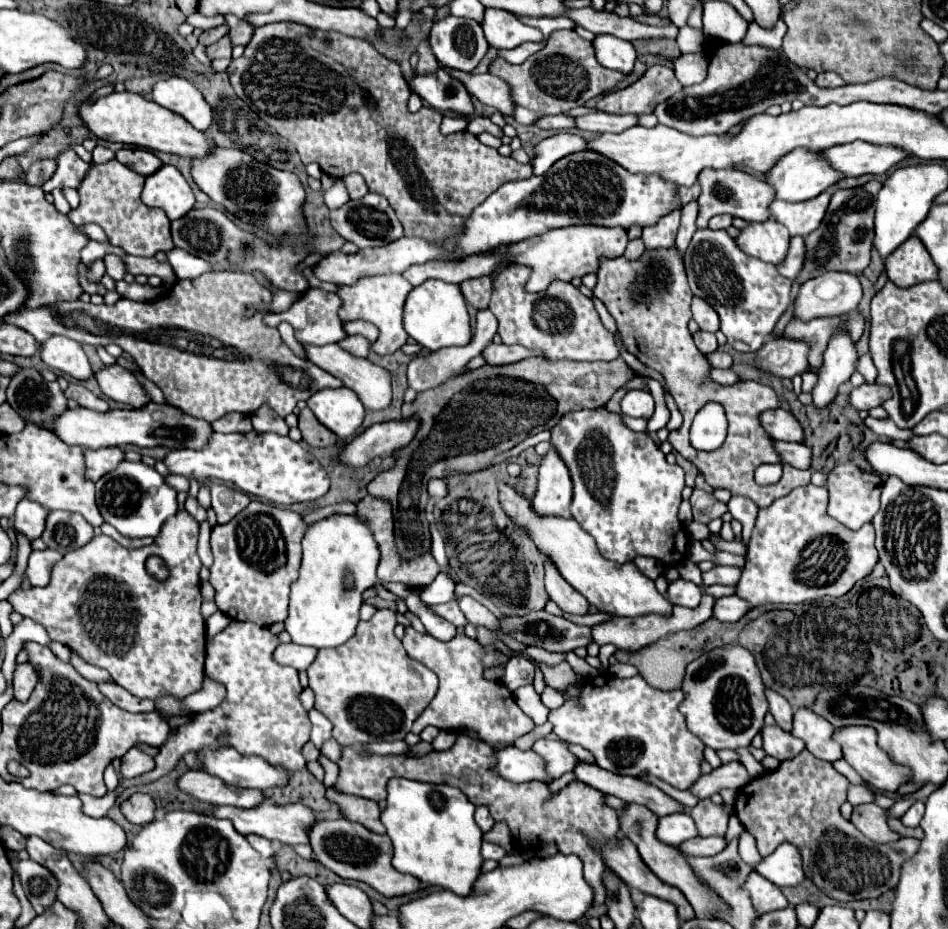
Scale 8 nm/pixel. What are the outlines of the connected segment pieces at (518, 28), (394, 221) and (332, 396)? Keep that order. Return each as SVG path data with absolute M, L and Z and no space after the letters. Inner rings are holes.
M486 9L482 27L488 45L494 49L514 49L524 41L543 41L538 29L522 25L510 11L502 9Z
M368 193L362 199L350 199L348 203L344 203L342 207L330 211L330 223L332 227L346 239L356 243L360 249L366 247L380 247L380 245L388 245L396 239L400 239L404 235L402 225L394 213L394 209L390 207L388 199L384 199L378 193Z
M348 387L322 389L308 399L308 407L316 419L340 439L354 435L366 413L360 397Z

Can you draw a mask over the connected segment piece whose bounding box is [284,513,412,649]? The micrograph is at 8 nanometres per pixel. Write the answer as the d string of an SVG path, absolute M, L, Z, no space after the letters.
M330 515L312 523L302 539L302 565L300 575L292 583L290 613L284 621L296 645L308 645L316 649L340 647L346 643L360 621L360 607L364 603L362 593L381 584L388 591L406 599L412 591L402 583L384 583L376 575L380 563L378 543L368 525L356 515Z

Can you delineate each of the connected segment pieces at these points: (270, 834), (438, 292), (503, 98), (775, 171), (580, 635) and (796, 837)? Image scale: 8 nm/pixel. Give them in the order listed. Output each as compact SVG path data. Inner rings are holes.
M264 803L260 807L254 809L238 809L238 807L224 807L224 805L216 805L210 811L206 811L206 815L212 815L216 819L228 819L232 821L234 829L240 835L260 835L266 837L270 841L278 841L284 845L298 845L298 843L308 843L308 829L312 827L316 813L302 805L302 803L292 803L292 805L272 805L272 803Z
M426 281L414 287L406 299L404 307L404 327L406 333L428 351L438 351L450 345L468 345L472 339L470 317L466 309L466 301L458 285L450 285L444 281Z
M448 69L448 73L462 79L468 93L474 95L480 103L496 107L504 117L514 117L516 103L512 99L512 89L508 89L508 85L500 77L490 75L490 73L472 75L472 73L456 71L456 69Z
M794 149L792 153L784 155L770 171L768 171L768 183L776 189L776 199L784 201L806 201L822 191L826 191L830 185L838 183L846 175L832 169L830 163L822 157L820 151L808 151L808 149Z
M546 611L530 613L524 617L506 617L502 621L502 633L510 633L524 645L542 647L556 653L568 653L592 643L590 627L574 625L568 619L550 615Z
M802 751L798 757L780 763L776 771L742 787L734 809L746 831L756 837L762 857L788 841L798 847L806 877L812 879L816 887L822 887L828 897L838 901L874 899L896 887L902 863L918 851L920 841L902 837L896 843L880 845L866 839L840 815L848 785L848 779L830 763L816 759L810 751Z

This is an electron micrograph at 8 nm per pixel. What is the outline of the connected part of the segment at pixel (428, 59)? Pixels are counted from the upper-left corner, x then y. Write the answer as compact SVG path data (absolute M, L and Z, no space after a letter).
M424 39L420 45L418 45L418 65L416 65L416 71L418 73L428 73L428 71L436 71L438 67L438 61L436 57L428 51L428 41Z

